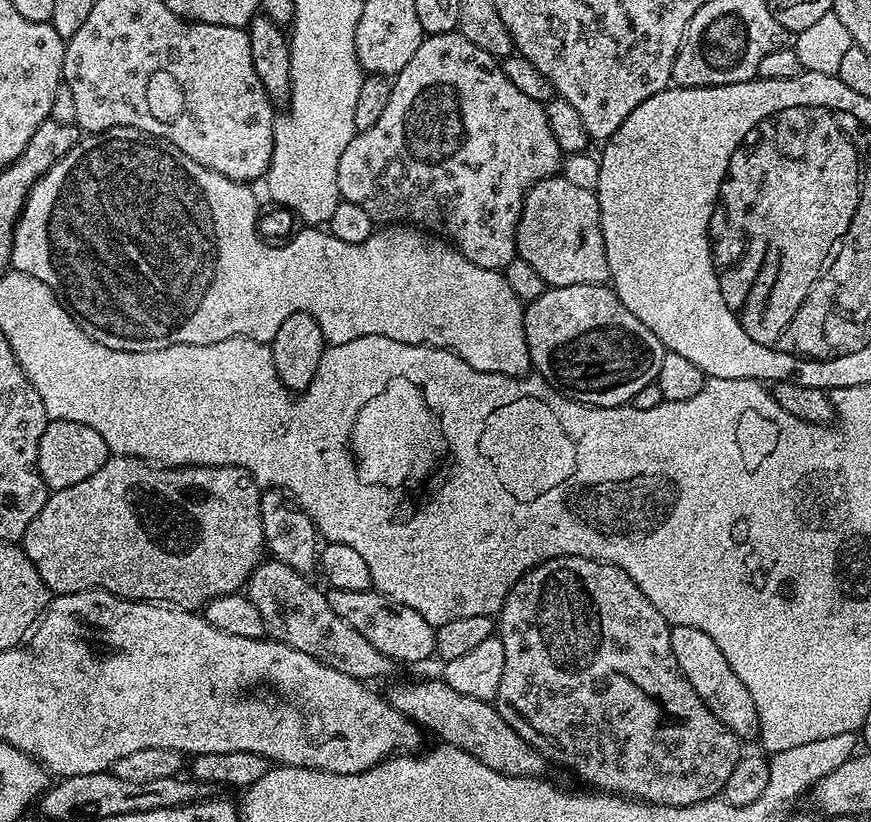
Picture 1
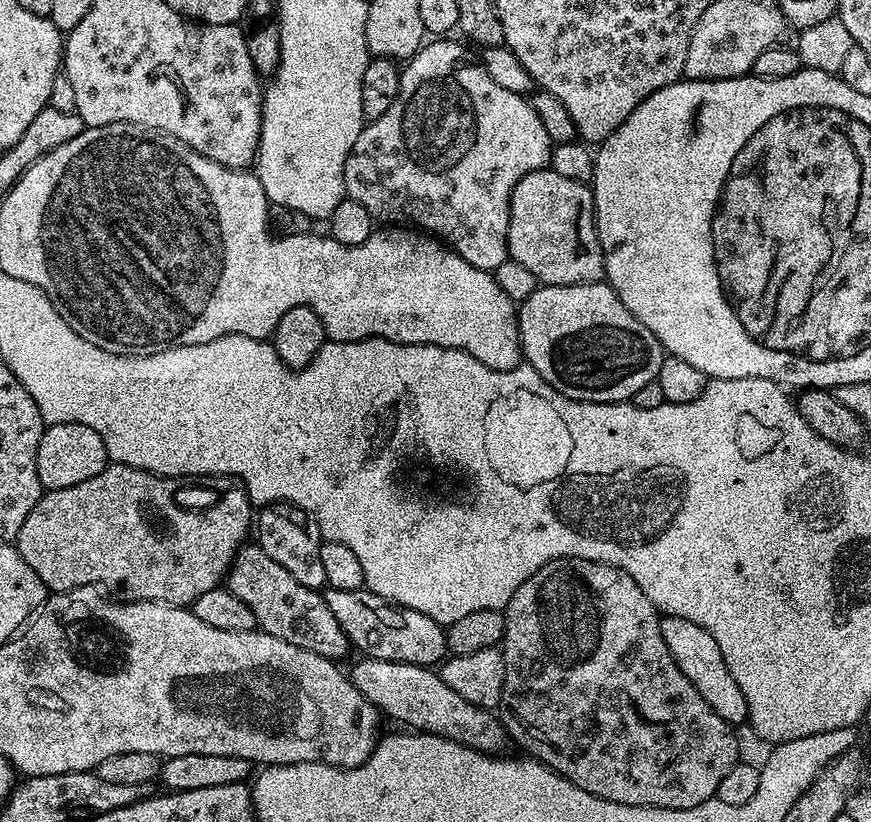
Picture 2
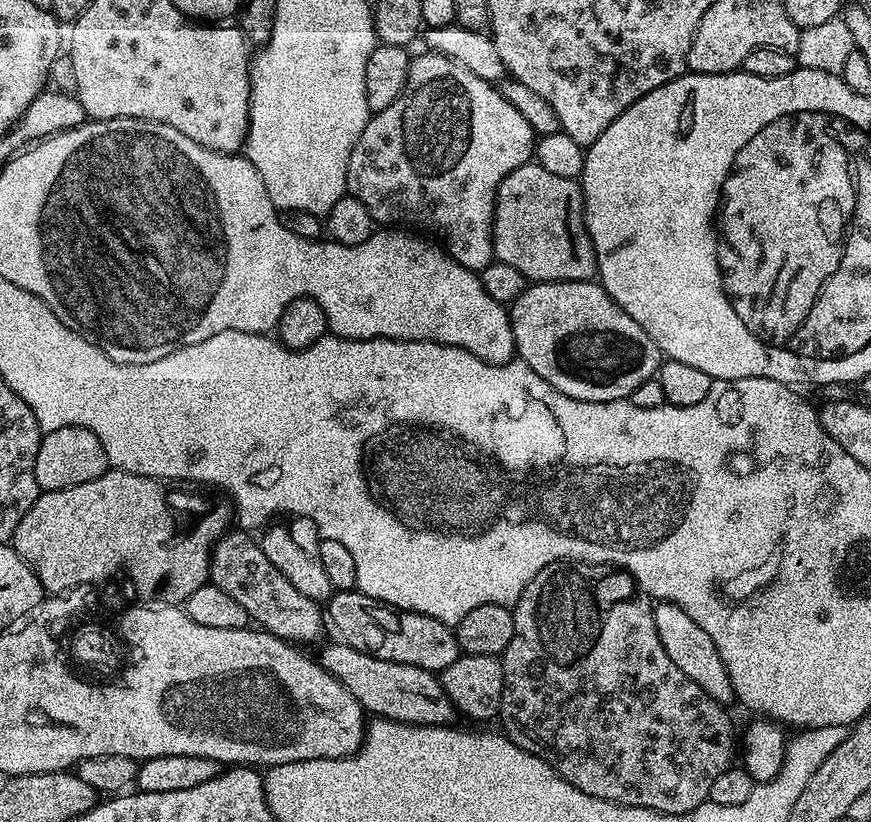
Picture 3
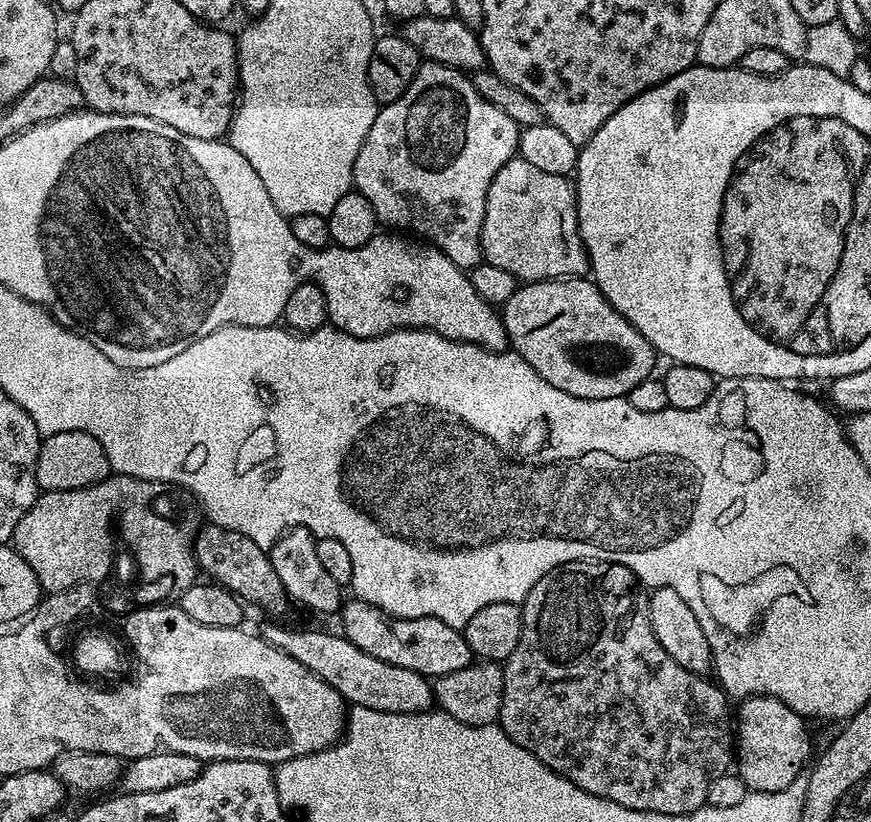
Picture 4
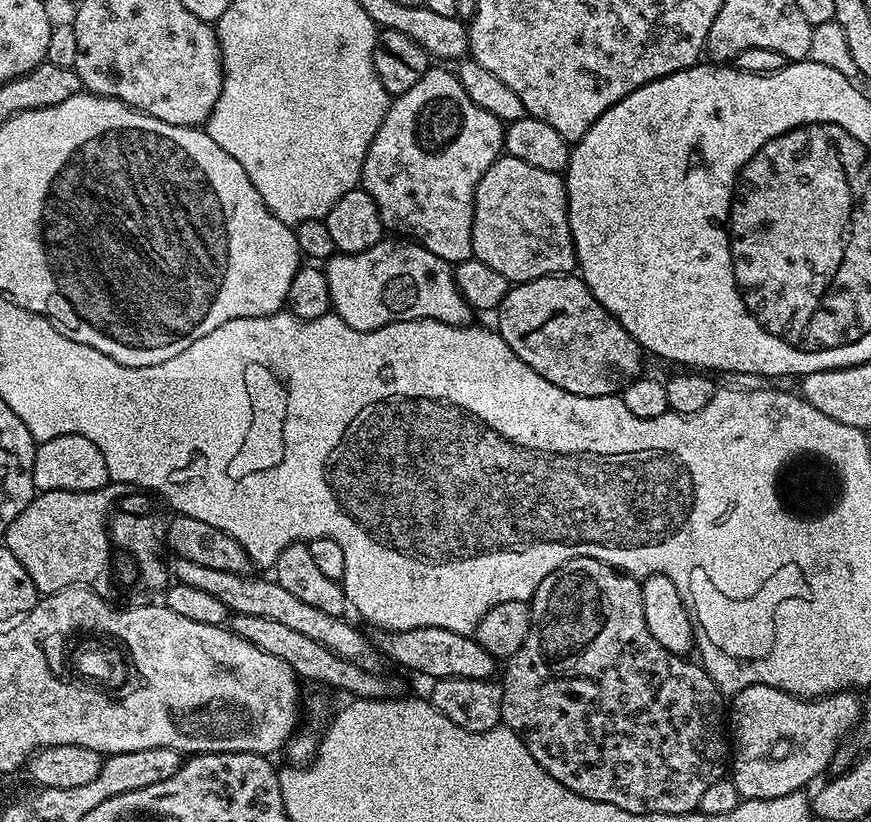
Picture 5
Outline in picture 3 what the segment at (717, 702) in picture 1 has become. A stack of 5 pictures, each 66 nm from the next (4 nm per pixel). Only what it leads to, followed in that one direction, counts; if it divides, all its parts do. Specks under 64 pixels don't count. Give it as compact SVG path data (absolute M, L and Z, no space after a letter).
M660 602L654 608L654 626L658 626L658 639L662 641L670 662L674 662L682 674L698 682L698 686L702 686L702 690L706 690L714 702L728 706L736 700L734 686L726 674L722 654L718 654L718 646L714 646L714 638L710 638L710 634L706 634L706 630L702 630L702 626L690 618L690 614L686 614L676 604Z

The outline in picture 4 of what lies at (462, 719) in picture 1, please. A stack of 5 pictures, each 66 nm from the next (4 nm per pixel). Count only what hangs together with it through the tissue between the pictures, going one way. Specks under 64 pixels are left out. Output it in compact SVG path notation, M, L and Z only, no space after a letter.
M280 622L268 623L272 624L268 624L262 629L264 640L270 642L270 646L282 650L282 654L290 654L290 658L294 658L294 662L302 662L302 666L306 666L306 670L310 670L310 674L318 674L318 678L322 678L322 682L334 686L334 690L338 690L340 697L349 705L366 710L382 710L390 714L427 712L433 707L434 697L429 677L418 674L414 670L402 670L402 666L390 666L386 662L382 662L382 658L374 658L362 650L358 650L342 634L336 633L335 636L332 632L319 632L316 628L283 628Z

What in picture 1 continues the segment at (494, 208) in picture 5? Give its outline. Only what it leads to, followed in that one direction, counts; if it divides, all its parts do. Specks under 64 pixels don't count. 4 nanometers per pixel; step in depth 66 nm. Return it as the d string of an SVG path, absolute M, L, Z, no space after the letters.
M557 174L539 180L524 195L524 205L520 221L516 227L516 255L521 260L530 262L538 274L542 274L545 285L561 288L562 286L607 285L612 279L610 262L606 262L606 242L602 238L600 225L600 207L595 192L582 190L571 182L566 182L563 174Z

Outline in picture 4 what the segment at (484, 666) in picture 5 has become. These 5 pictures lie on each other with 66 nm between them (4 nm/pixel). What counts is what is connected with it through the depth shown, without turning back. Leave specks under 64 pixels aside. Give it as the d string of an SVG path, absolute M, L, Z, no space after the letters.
M348 598L343 601L338 613L338 619L342 627L342 635L358 650L374 658L382 658L390 666L402 666L402 670L414 670L418 674L429 678L435 678L442 674L454 674L454 670L462 670L467 664L473 663L474 657L470 646L466 642L463 631L454 626L446 626L438 618L398 618L387 616L380 608L373 604L367 604L364 600Z

